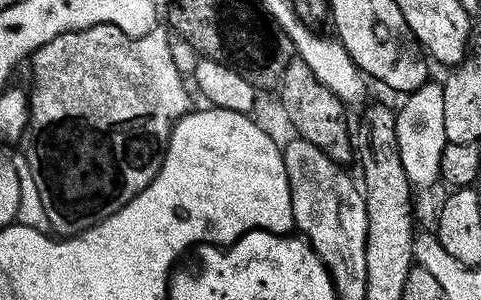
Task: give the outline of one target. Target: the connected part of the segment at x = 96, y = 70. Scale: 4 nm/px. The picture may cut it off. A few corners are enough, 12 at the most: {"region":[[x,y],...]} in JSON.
{"region":[[163,27],[32,53],[27,175],[61,237],[146,190],[188,88]]}

